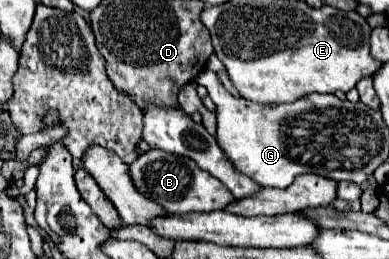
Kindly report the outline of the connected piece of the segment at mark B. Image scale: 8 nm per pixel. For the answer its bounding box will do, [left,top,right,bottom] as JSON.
[130,149,234,213]

